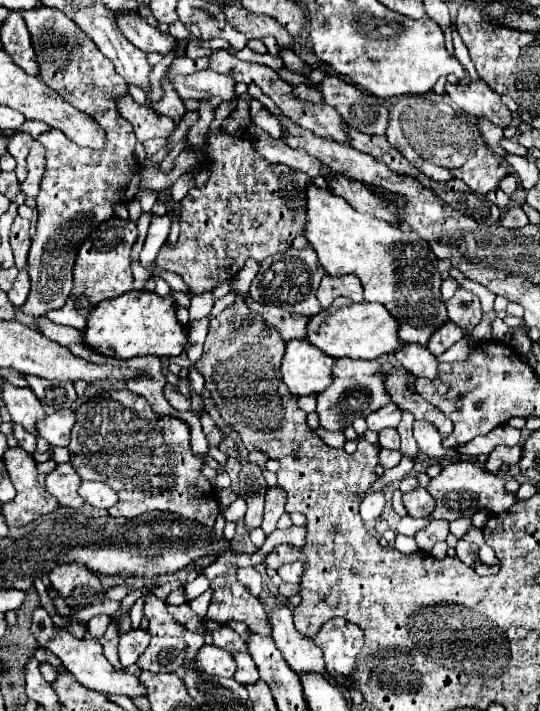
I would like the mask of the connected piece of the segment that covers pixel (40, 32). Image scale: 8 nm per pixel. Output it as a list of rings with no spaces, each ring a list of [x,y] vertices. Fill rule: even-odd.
[[[34,8],[24,12],[24,20],[28,26],[28,32],[32,36],[32,46],[36,50],[38,58],[38,76],[52,88],[56,90],[66,102],[74,104],[80,112],[92,116],[100,126],[104,126],[106,132],[106,146],[100,150],[92,148],[80,148],[72,144],[64,134],[58,134],[58,130],[50,130],[40,134],[36,140],[46,148],[46,178],[42,182],[42,190],[36,198],[36,210],[38,210],[38,226],[36,226],[36,236],[30,246],[28,254],[28,274],[32,280],[32,290],[30,298],[24,302],[22,310],[24,314],[30,314],[34,318],[60,308],[74,284],[74,264],[76,264],[76,254],[82,246],[82,242],[88,238],[88,234],[100,226],[102,222],[110,220],[114,216],[114,206],[116,204],[128,204],[136,198],[140,190],[140,166],[134,158],[134,146],[136,146],[136,136],[132,132],[130,122],[126,122],[116,106],[116,100],[124,94],[128,94],[128,82],[116,74],[114,64],[94,46],[94,42],[76,26],[66,14],[54,8]]]

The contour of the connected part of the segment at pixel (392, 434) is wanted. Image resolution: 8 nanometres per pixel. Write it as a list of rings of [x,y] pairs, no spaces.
[[[382,428],[382,430],[378,432],[378,442],[380,442],[382,448],[398,450],[398,442],[400,442],[400,438],[398,438],[396,428]]]

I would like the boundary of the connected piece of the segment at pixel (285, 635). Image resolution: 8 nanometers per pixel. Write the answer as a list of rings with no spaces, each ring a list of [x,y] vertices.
[[[278,604],[270,610],[268,622],[272,626],[272,638],[282,650],[288,666],[294,672],[320,672],[326,674],[322,650],[314,644],[312,638],[296,630],[292,622],[292,610],[286,604]]]

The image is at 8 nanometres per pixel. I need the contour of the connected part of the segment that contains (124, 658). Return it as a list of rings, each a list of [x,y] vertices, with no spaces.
[[[130,628],[128,632],[120,634],[120,644],[118,644],[118,654],[120,654],[120,664],[124,668],[128,668],[130,664],[134,664],[140,654],[148,648],[150,642],[150,634],[138,628]]]

